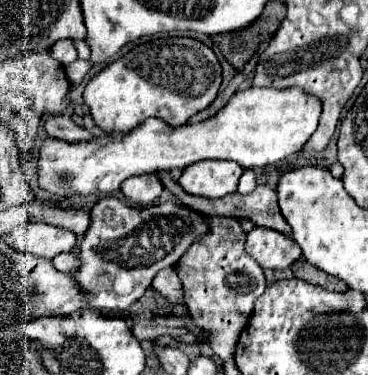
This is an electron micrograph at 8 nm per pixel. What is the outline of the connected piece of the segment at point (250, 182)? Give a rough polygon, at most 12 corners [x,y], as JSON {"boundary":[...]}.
{"boundary":[[253,170],[239,178],[237,192],[251,194],[257,188]]}

